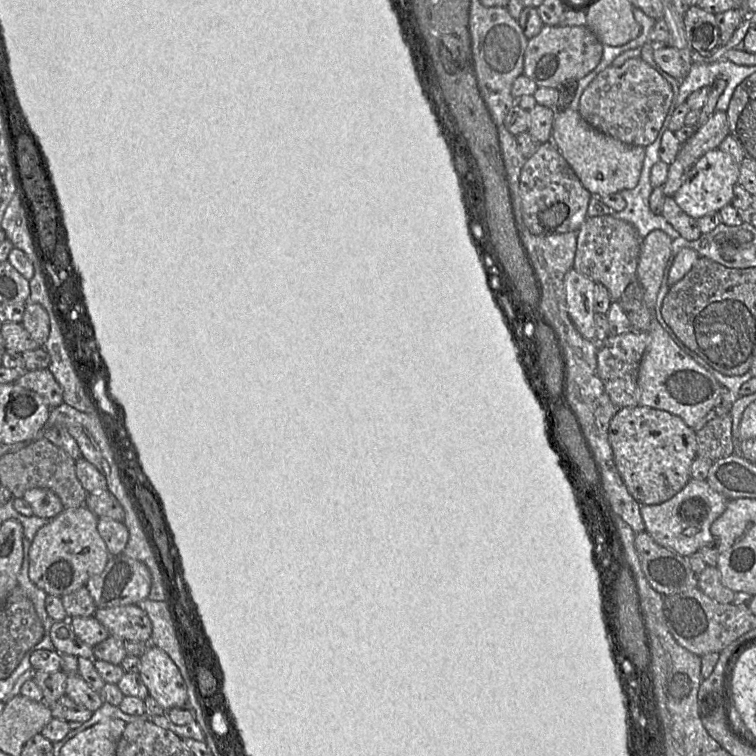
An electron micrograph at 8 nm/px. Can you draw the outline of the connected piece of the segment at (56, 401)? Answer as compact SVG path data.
M49 369L25 371L14 383L38 393L51 409L63 403L62 389Z

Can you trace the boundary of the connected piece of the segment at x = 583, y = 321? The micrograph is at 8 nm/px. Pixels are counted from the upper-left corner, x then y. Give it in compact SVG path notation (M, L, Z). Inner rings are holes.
M571 268L565 276L564 290L568 312L576 329L585 338L595 340L596 283Z

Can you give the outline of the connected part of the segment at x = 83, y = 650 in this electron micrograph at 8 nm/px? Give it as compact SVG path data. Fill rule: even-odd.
M71 618L55 621L50 629L50 638L57 652L76 657L95 659L93 647L80 640L71 626Z

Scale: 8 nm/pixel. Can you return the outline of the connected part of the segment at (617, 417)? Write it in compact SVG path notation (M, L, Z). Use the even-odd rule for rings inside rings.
M641 405L619 408L610 422L609 441L618 471L641 505L669 500L691 479L691 465L697 457L696 432L678 416Z

